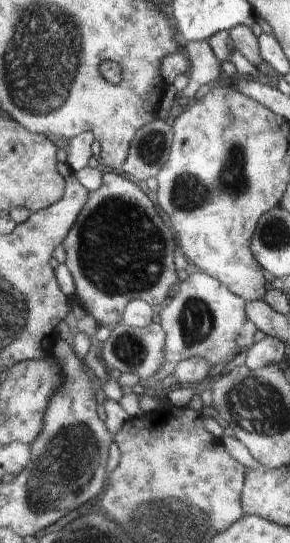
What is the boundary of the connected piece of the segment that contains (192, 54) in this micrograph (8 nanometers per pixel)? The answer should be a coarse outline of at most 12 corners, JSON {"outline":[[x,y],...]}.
{"outline":[[207,40],[182,42],[190,81],[178,97],[191,102],[221,76],[222,64]]}

